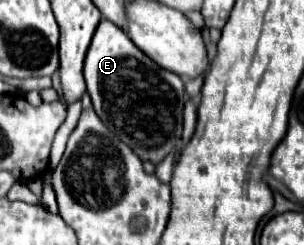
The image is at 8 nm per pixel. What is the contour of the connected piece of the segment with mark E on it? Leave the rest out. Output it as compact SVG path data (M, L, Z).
M102 19L84 61L84 79L102 123L142 159L158 165L180 141L184 111L184 81L158 67L112 21Z

